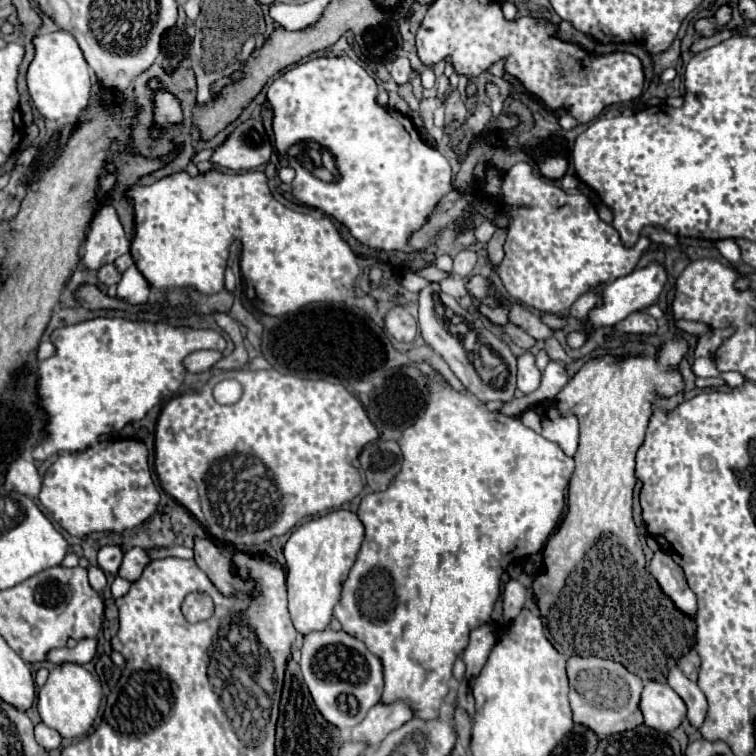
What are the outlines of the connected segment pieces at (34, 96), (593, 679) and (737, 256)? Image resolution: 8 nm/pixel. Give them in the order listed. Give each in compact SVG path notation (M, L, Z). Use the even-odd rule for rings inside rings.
M63 30L51 32L51 34L37 34L33 38L35 46L35 58L29 64L27 70L27 88L31 94L31 100L35 108L47 118L47 120L61 120L61 118L78 118L83 112L88 112L89 104L97 98L99 88L92 72L83 58L83 52L77 44L77 40Z
M575 656L567 660L567 676L571 684L569 700L573 710L573 722L593 730L599 740L623 730L637 728L643 722L643 716L639 712L639 696L643 684L635 674L627 672L621 664L593 656L591 658Z
M731 238L717 240L715 246L717 246L717 250L721 252L721 256L727 258L731 264L739 264L739 262L741 262L741 250L739 250L739 246L737 246L735 240L731 240Z

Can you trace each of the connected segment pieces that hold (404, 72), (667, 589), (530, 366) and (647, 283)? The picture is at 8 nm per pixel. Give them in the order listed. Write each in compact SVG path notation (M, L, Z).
M405 54L397 56L391 64L391 76L397 84L405 84L407 78L409 78L409 72L411 72L411 66L409 66L409 58Z
M657 550L649 564L649 572L659 582L663 592L675 602L677 608L681 608L689 616L695 616L695 612L697 612L695 594L689 590L683 570L673 562L673 558L669 554Z
M527 352L527 354L519 356L517 366L519 366L519 370L517 370L517 388L519 388L523 394L529 394L529 392L537 390L537 388L539 388L539 382L541 382L541 374L539 374L539 370L535 368L535 358L533 358L533 354Z
M649 262L645 268L637 268L631 274L613 280L601 292L603 294L603 306L589 312L589 324L597 326L597 328L599 326L615 326L619 320L627 318L631 312L637 312L645 306L651 306L659 298L659 294L663 292L665 282L667 282L667 270L659 262Z

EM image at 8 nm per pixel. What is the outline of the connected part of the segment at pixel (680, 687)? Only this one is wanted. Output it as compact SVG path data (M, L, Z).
M671 668L667 684L685 702L685 706L687 706L687 720L691 722L691 726L699 728L703 724L705 716L707 716L707 698L703 696L701 688L695 682L687 680L679 668Z

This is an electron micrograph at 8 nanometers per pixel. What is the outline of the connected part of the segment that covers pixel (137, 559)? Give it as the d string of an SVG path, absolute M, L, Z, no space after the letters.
M131 548L123 556L123 564L119 568L119 576L129 580L129 582L135 582L135 580L139 580L139 576L143 574L143 568L149 562L151 562L151 558L143 548Z

